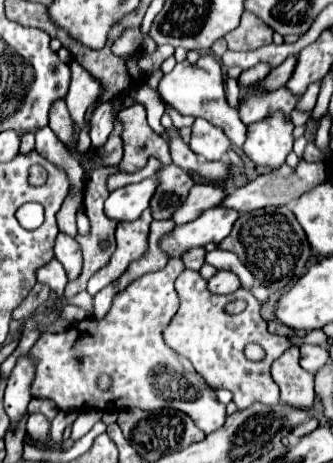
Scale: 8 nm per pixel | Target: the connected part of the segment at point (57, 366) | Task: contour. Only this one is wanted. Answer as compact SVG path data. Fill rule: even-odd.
M169 260L163 270L147 272L141 278L133 280L125 290L117 292L111 304L111 310L105 318L97 320L93 316L71 324L65 332L57 334L43 334L37 344L31 348L31 354L39 358L39 366L35 372L33 382L33 396L35 398L49 398L57 404L59 410L83 410L95 408L101 412L107 410L123 410L123 408L139 408L139 410L159 410L159 408L173 408L187 414L199 430L211 434L225 422L225 404L217 400L217 394L203 376L191 366L191 362L171 350L163 340L163 330L175 316L179 308L179 298L173 288L177 276L183 272L183 262ZM99 374L109 374L113 384L107 392L97 388Z

